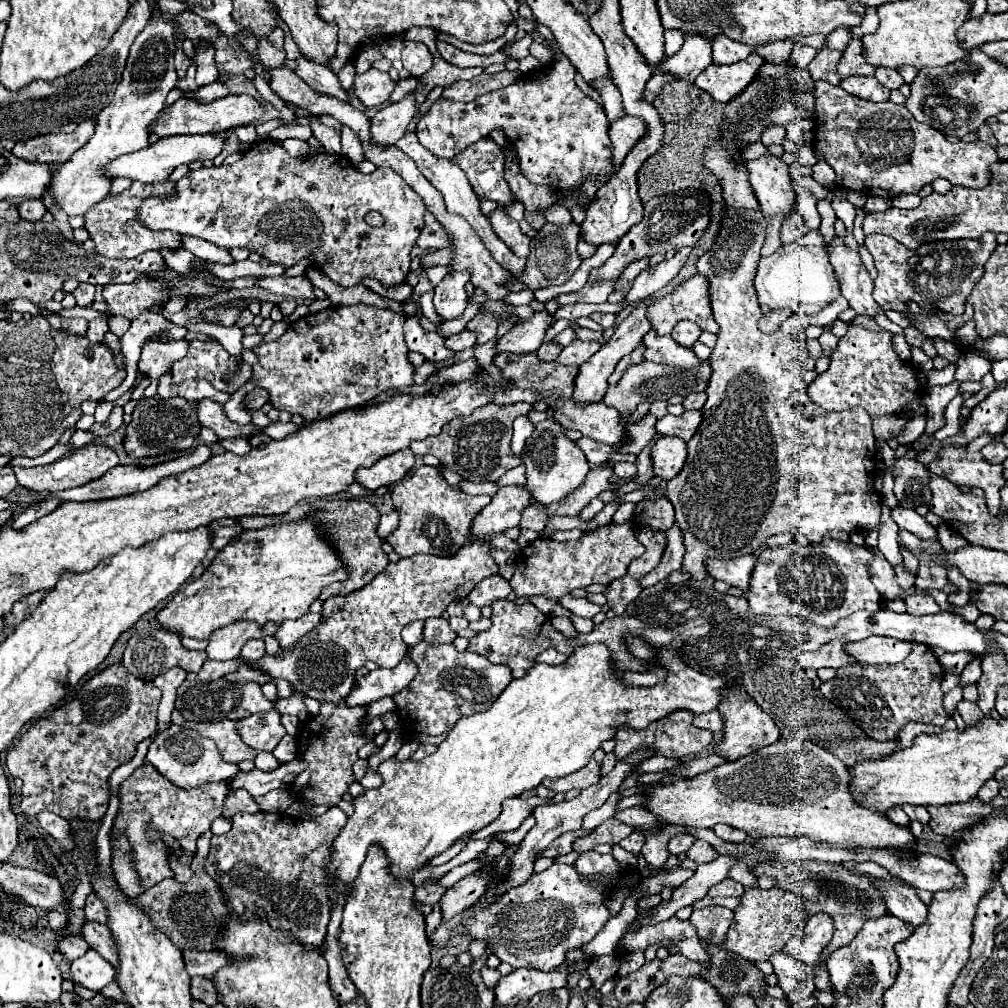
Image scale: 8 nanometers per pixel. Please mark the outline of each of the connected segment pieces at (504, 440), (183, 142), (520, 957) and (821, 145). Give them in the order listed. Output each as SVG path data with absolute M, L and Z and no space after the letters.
M516 402L512 406L486 404L486 406L476 408L470 416L460 418L460 428L456 428L456 420L452 420L450 424L444 424L438 436L414 440L410 444L410 450L416 456L434 454L442 466L458 472L464 480L496 482L504 472L522 464L522 460L510 450L512 422L518 416L528 416L530 410L532 410L532 404L524 404L524 402Z
M212 134L204 136L166 136L160 138L156 144L150 148L142 148L140 152L132 152L128 156L118 156L116 160L110 160L104 164L104 172L110 180L114 178L130 178L130 180L140 180L140 182L166 182L172 170L180 164L190 164L194 160L212 160L218 156L222 150L224 140Z
M556 862L550 868L546 868L544 872L532 874L522 886L508 890L504 896L498 896L496 900L480 898L478 906L474 904L472 908L466 908L464 912L472 910L474 914L462 918L462 922L460 922L464 928L462 938L484 940L492 948L492 954L496 954L500 958L500 962L506 962L512 968L536 968L542 972L550 972L552 968L558 968L564 962L564 956L570 950L576 950L576 948L582 948L584 944L588 944L604 928L604 924L610 920L610 908L604 904L604 898L608 894L614 894L614 890L626 892L628 896L642 892L640 882L636 882L634 876L642 878L636 868L626 868L624 876L618 874L614 878L610 878L610 876L584 876L584 874L576 872L574 866Z
M816 82L816 94L814 94L814 96L816 96L816 110L814 110L814 114L816 114L814 150L816 150L818 154L822 154L824 160L834 168L834 172L836 172L836 184L838 184L840 188L844 188L844 190L856 190L856 192L862 192L864 196L896 198L896 196L902 194L902 192L904 192L904 194L918 194L924 184L930 184L930 182L934 182L936 178L944 178L944 180L948 180L948 182L954 184L954 186L984 188L984 186L988 186L988 180L990 180L990 166L1000 160L998 154L996 154L996 150L994 150L992 146L988 146L986 142L982 142L982 140L976 140L976 142L972 142L972 144L966 144L966 142L956 142L956 144L952 144L952 142L948 142L946 136L944 136L942 132L938 132L936 128L926 126L926 124L920 124L920 122L908 112L908 108L902 106L902 104L894 104L894 102L890 102L890 100L878 102L878 104L876 104L876 102L866 102L866 100L860 100L860 98L856 98L856 96L852 96L852 94L848 94L848 92L844 92L840 86L832 86L832 84L828 84L828 82Z

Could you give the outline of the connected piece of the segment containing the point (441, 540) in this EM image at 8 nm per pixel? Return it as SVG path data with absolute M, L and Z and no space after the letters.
M418 466L400 484L392 488L394 510L400 516L400 526L386 538L394 552L404 556L414 554L434 554L452 556L468 544L468 528L472 518L490 502L490 496L470 496L460 490L452 490L438 466Z

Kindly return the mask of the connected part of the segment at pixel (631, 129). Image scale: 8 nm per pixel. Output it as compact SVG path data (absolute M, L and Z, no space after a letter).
M624 116L610 126L610 140L612 140L612 146L614 146L616 168L620 168L624 156L644 136L644 130L646 130L644 122L640 118L632 118L632 116Z

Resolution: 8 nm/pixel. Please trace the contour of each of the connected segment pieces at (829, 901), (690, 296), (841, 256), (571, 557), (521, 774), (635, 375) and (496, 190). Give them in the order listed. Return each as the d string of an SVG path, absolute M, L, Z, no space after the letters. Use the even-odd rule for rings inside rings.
M802 860L802 862L768 862L768 864L756 864L756 868L750 868L750 872L760 878L760 876L770 876L776 880L776 886L782 890L796 892L804 900L804 908L808 916L816 912L826 912L832 916L832 926L834 926L834 938L822 952L822 962L814 966L814 984L816 990L820 992L830 992L832 984L828 980L828 968L826 960L828 956L836 950L842 948L844 944L852 942L854 936L860 932L864 920L870 918L880 918L890 914L888 906L884 900L880 900L880 892L876 892L876 884L872 884L870 874L854 874L852 870L844 868L842 864L834 862L816 862L816 860Z
M700 274L684 280L672 294L652 302L646 308L646 318L660 336L668 336L680 320L696 322L706 332L718 332L710 310L708 280Z
M834 236L828 248L830 262L836 268L836 276L840 280L842 296L850 302L850 308L860 316L876 316L884 312L872 298L872 278L870 274L864 274L866 268L860 260L860 254L850 250L840 236Z
M608 524L598 528L598 532L584 534L576 542L556 542L548 538L538 538L516 556L516 572L510 586L516 598L522 596L544 596L558 600L574 588L584 588L588 584L610 584L612 580L626 574L628 564L640 558L644 546L636 540L634 524Z
M604 644L576 648L564 664L536 664L524 678L512 680L488 710L460 718L436 752L422 758L422 762L398 762L393 758L382 762L378 766L382 786L364 790L364 794L352 800L354 814L332 842L330 860L324 866L324 886L328 888L332 906L340 896L344 900L350 898L358 868L362 866L370 846L376 844L384 850L392 876L408 878L414 870L424 868L434 856L448 850L458 838L474 834L496 820L502 810L500 804L506 798L534 790L544 778L562 778L584 768L600 744L614 736L616 728L624 724L636 730L646 728L652 720L658 720L680 708L692 710L694 714L716 710L722 702L722 692L736 684L732 678L710 678L688 668L676 656L676 652L670 650L660 650L658 662L668 670L668 676L662 684L650 688L628 688L622 684L620 674L616 674L612 668L610 652ZM338 884L344 884L344 892L338 892Z
M704 360L704 364L700 368L692 368L692 370L680 370L680 368L670 368L670 366L660 366L654 362L640 362L640 364L632 364L624 370L622 378L618 384L608 386L606 396L604 396L604 404L616 408L618 412L628 412L632 414L638 404L642 402L658 402L658 400L668 400L670 396L686 396L690 392L698 392L698 390L706 390L708 378L710 378L710 364L708 360Z
M492 138L470 144L464 152L452 158L452 162L466 172L480 200L494 200L500 206L514 202L514 196L504 180L502 148Z

